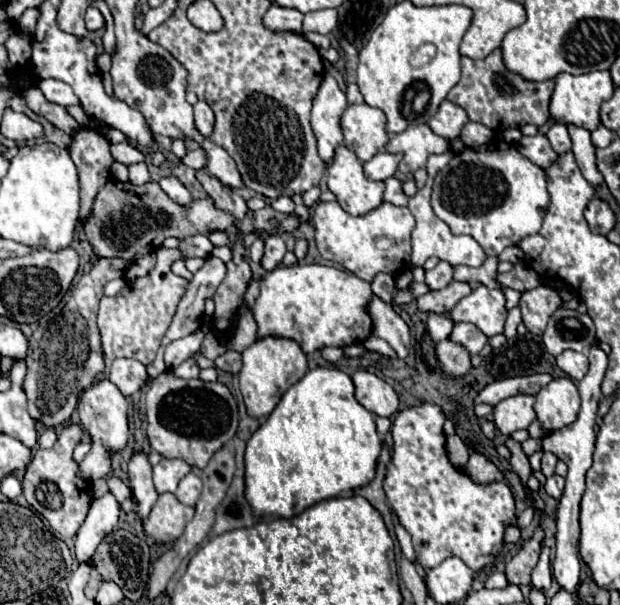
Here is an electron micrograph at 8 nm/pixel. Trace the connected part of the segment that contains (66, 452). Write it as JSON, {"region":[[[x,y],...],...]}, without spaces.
{"region":[[[78,425],[64,427],[62,435],[58,437],[52,449],[48,451],[38,449],[34,453],[22,481],[24,497],[30,503],[30,507],[34,507],[62,537],[74,537],[90,509],[90,485],[88,481],[80,481],[80,477],[76,475],[78,463],[72,459],[72,451],[80,441],[82,441],[82,429]]]}

